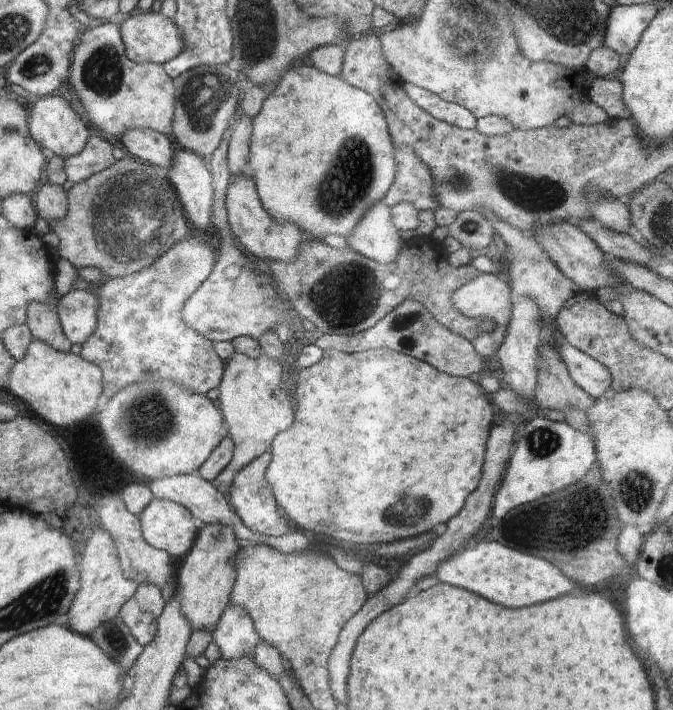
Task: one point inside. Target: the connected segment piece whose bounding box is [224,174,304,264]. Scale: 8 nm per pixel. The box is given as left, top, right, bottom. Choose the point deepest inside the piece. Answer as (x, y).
(262, 235)

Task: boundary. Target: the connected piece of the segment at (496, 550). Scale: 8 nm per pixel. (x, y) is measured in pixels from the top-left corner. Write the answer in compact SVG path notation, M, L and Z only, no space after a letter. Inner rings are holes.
M485 538L477 540L477 543L474 548L466 547L462 552L448 556L448 560L438 566L436 576L439 582L484 594L484 598L512 608L546 602L564 592L574 592L572 582L564 578L565 574L541 557Z

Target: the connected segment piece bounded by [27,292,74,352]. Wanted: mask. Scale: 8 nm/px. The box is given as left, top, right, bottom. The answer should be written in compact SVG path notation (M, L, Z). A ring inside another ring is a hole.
M56 292L50 304L34 302L29 309L27 324L32 328L36 339L47 342L50 346L56 347L56 350L72 352L74 343L64 330L59 314L59 300Z

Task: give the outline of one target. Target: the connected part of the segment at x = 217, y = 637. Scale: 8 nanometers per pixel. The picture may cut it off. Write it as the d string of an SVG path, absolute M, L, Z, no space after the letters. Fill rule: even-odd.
M229 601L213 630L213 642L220 647L223 656L252 659L259 641L260 635L248 612Z

